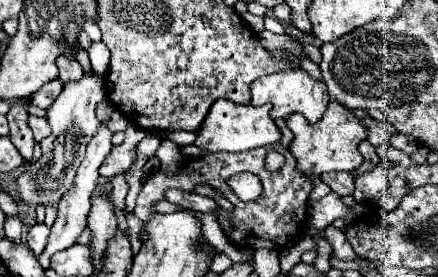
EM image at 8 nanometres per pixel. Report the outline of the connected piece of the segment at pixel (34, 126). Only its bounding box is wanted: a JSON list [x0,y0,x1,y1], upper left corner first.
[28,115,50,141]

